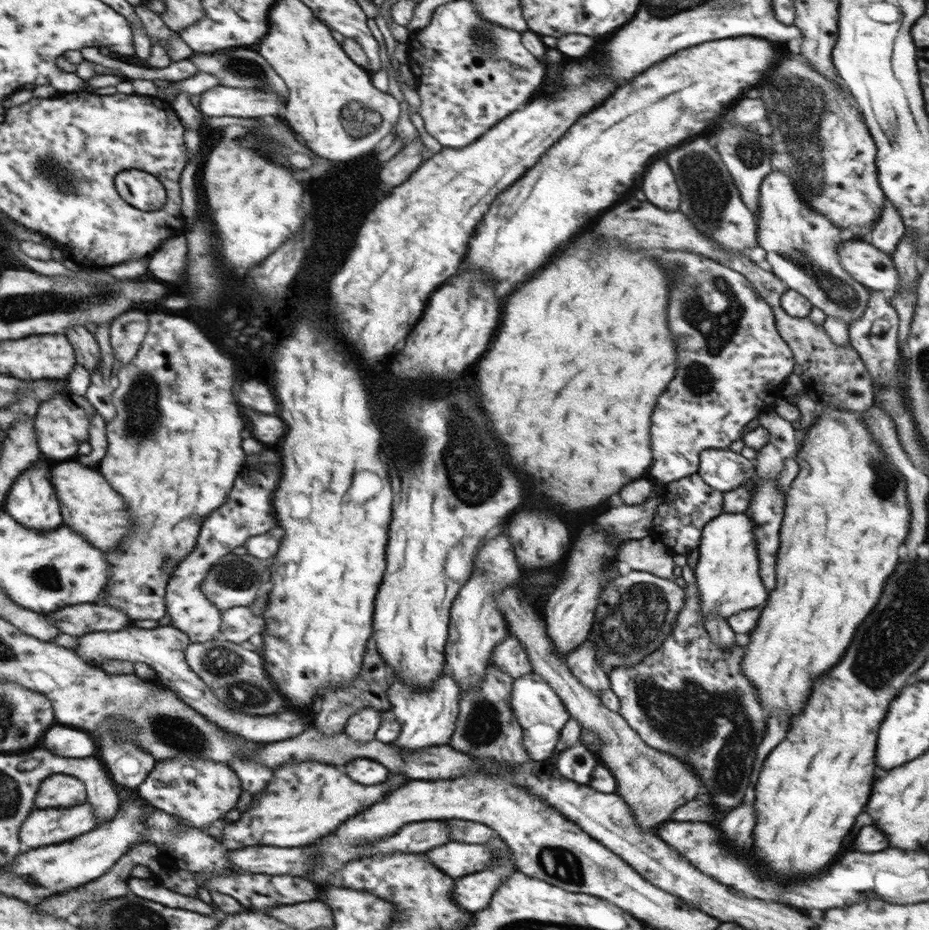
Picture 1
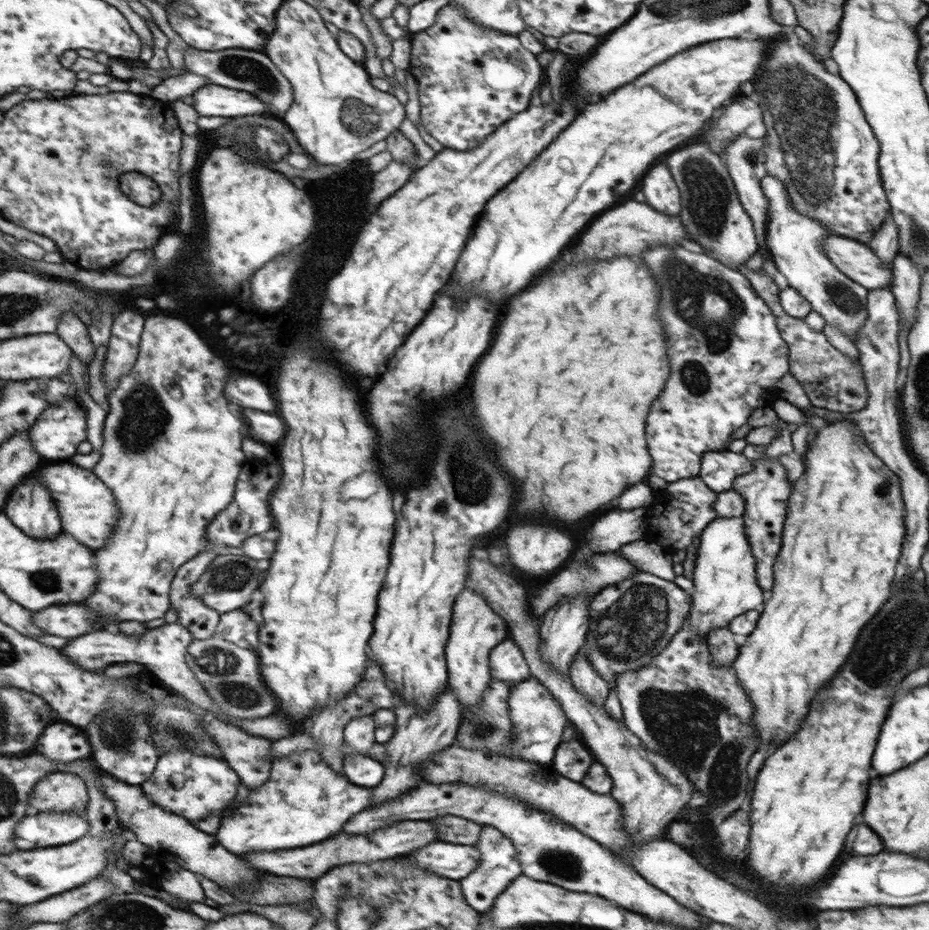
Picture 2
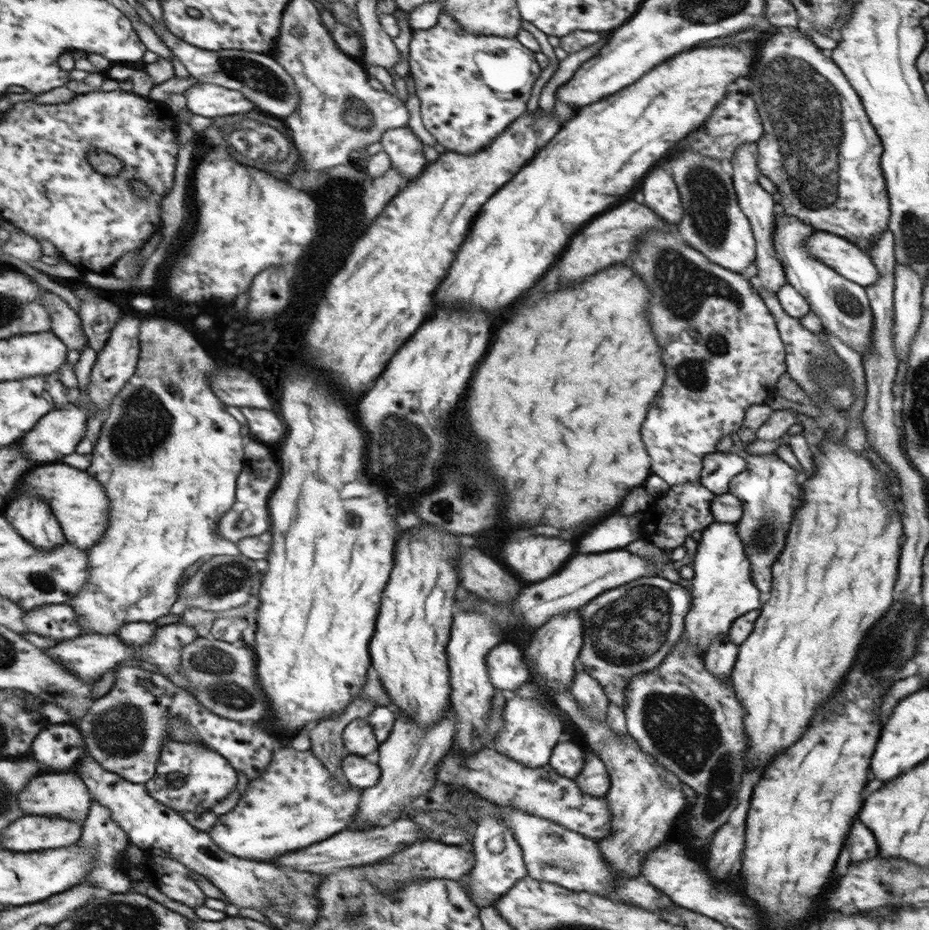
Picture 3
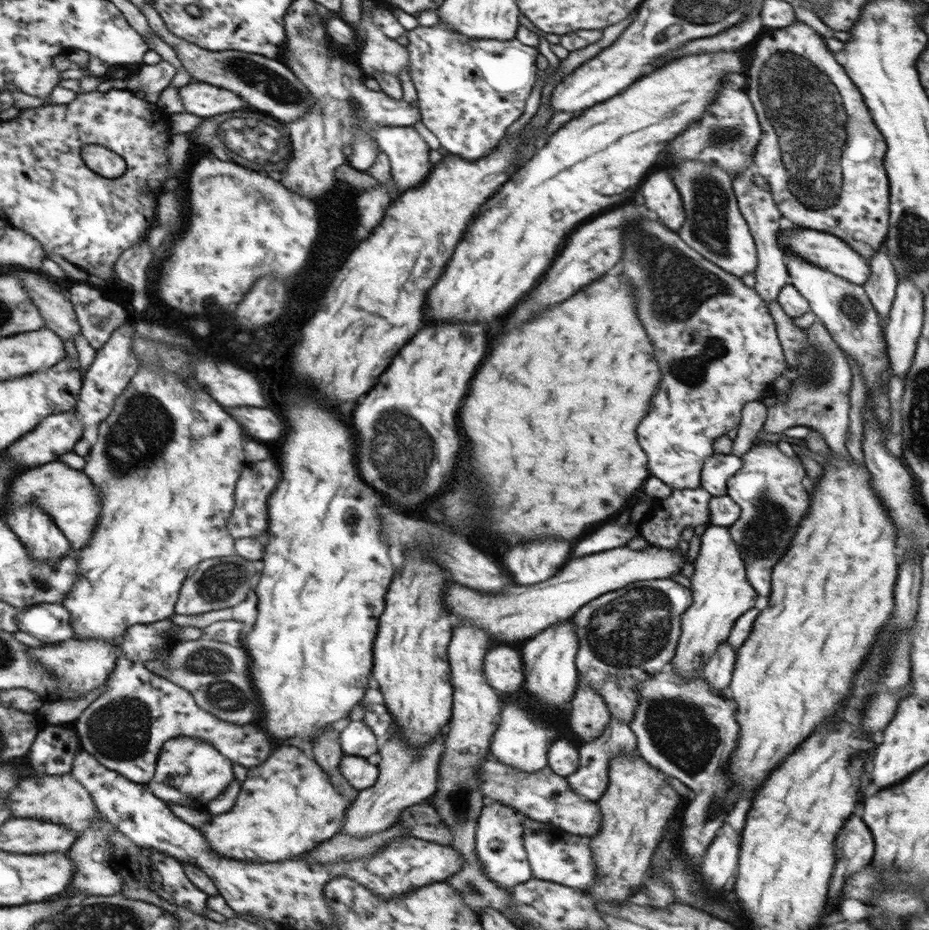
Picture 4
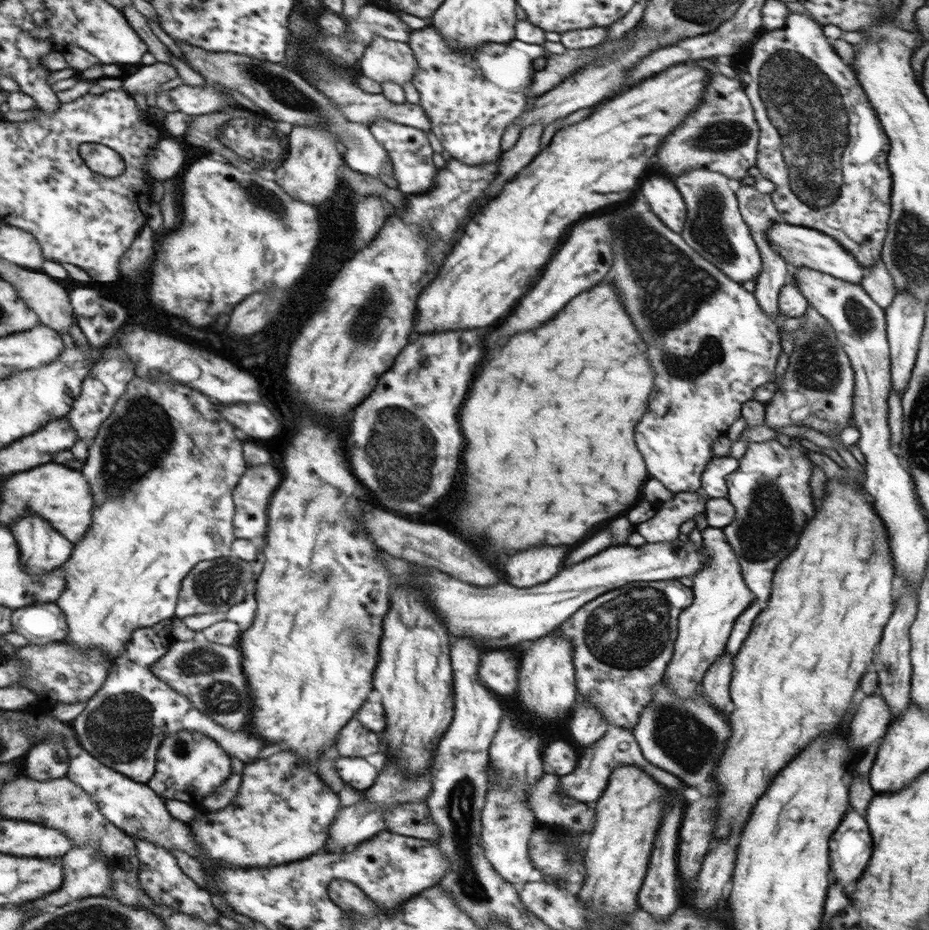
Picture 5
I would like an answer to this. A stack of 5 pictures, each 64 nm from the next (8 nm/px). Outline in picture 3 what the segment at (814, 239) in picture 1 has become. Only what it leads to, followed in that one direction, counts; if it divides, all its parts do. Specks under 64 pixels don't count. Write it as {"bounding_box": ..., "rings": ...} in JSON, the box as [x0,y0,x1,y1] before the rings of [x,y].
{"bounding_box":[758,176,872,358],"rings":[[[758,176],[758,183],[766,192],[770,192],[777,204],[778,220],[774,229],[774,248],[778,252],[778,258],[782,262],[782,268],[786,273],[787,283],[793,286],[807,301],[814,314],[818,315],[823,329],[841,341],[852,347],[862,358],[870,349],[872,339],[872,310],[869,306],[869,298],[865,287],[844,278],[834,271],[824,261],[812,255],[806,248],[806,240],[819,230],[808,223],[798,219],[796,216],[784,213],[779,202],[777,202],[776,185],[766,176]]]}

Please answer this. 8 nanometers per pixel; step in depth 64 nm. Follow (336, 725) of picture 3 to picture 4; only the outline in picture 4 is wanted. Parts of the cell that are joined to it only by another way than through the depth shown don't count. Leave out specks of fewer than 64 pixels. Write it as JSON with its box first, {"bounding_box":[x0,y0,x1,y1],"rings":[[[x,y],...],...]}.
{"bounding_box":[312,674,384,802],"rings":[[[370,674],[368,688],[366,689],[363,700],[348,713],[347,718],[340,719],[340,722],[336,723],[335,726],[326,727],[326,730],[322,734],[316,736],[316,740],[312,740],[316,762],[328,774],[328,779],[334,785],[336,791],[348,797],[348,799],[352,799],[352,802],[356,800],[360,790],[355,789],[340,772],[340,760],[344,756],[342,747],[340,747],[340,732],[348,726],[350,721],[362,716],[364,710],[366,710],[366,706],[382,702],[384,700],[378,683],[376,683],[376,679]]]}

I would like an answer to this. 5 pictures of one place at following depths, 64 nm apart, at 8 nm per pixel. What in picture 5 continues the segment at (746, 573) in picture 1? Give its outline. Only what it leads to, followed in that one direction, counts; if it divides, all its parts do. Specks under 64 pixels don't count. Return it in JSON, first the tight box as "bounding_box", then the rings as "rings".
{"bounding_box":[663,526,755,700],"rings":[[[708,526],[701,535],[708,561],[692,576],[693,601],[679,614],[679,634],[674,643],[673,656],[663,677],[680,700],[684,700],[684,697],[694,697],[698,693],[708,667],[724,654],[736,618],[755,602],[754,594],[744,583],[738,557],[728,543],[724,531]]]}

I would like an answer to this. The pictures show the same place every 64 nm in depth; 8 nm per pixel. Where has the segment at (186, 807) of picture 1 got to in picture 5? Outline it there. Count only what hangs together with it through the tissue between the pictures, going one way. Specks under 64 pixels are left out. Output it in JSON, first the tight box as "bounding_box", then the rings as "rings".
{"bounding_box":[147,730,232,805],"rings":[[[188,730],[176,732],[176,736],[168,735],[164,739],[164,748],[160,748],[160,764],[155,764],[156,776],[147,782],[161,799],[182,800],[192,805],[201,805],[207,796],[214,795],[220,786],[228,780],[232,768],[230,758],[222,750],[218,741],[206,734]]]}

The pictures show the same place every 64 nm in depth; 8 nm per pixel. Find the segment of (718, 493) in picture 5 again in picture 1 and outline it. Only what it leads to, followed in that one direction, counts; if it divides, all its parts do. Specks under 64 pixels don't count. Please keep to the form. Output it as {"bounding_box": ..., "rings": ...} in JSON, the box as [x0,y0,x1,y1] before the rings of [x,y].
{"bounding_box":[698,448,756,494],"rings":[[[709,448],[700,452],[698,474],[702,477],[705,484],[723,494],[730,490],[738,489],[743,486],[748,478],[754,477],[756,466],[754,461],[746,459],[740,453],[728,449]]]}

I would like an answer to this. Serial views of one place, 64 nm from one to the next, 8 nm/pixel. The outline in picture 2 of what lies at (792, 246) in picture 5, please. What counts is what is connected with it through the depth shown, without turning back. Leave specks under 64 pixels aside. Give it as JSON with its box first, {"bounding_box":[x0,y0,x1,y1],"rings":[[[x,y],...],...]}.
{"bounding_box":[822,234,892,288],"rings":[[[832,234],[822,240],[822,249],[842,273],[864,288],[892,286],[891,266],[884,265],[884,261],[867,244]]]}

